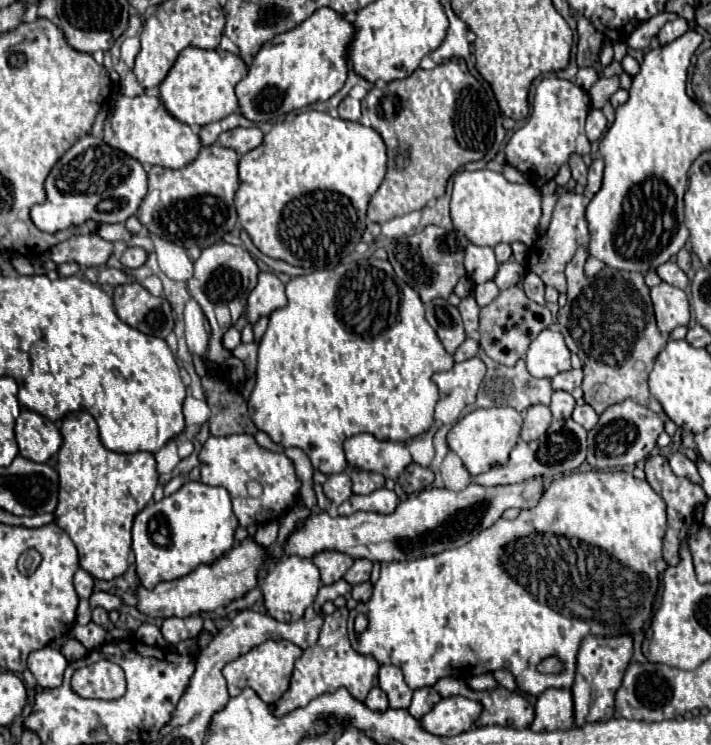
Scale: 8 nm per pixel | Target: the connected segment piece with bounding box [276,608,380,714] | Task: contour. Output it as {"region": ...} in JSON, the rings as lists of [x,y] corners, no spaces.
{"region":[[[336,608],[334,614],[324,616],[324,626],[320,630],[320,638],[314,646],[306,648],[302,656],[296,660],[294,674],[290,680],[288,692],[276,702],[276,714],[286,714],[288,710],[296,710],[300,706],[306,706],[312,698],[318,698],[326,692],[336,692],[338,688],[348,688],[354,698],[364,700],[370,688],[378,684],[378,668],[374,656],[362,656],[358,654],[348,638],[348,608]]]}

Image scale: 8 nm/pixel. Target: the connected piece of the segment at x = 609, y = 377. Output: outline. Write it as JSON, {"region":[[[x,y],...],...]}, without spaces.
{"region":[[[580,246],[566,266],[568,302],[558,310],[558,326],[570,352],[584,358],[584,400],[602,414],[608,406],[622,400],[634,400],[652,412],[662,412],[662,406],[648,390],[648,374],[656,356],[666,346],[664,336],[656,328],[650,290],[640,272],[622,272],[602,268],[594,278],[584,276],[586,246]]]}

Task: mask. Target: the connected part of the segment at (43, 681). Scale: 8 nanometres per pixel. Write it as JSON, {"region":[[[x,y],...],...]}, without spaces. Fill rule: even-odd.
{"region":[[[44,646],[28,656],[28,668],[42,688],[56,688],[62,684],[62,674],[68,662],[60,650]]]}

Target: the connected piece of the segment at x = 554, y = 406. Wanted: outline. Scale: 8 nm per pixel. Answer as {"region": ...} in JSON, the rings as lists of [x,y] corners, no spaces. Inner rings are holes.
{"region":[[[554,392],[552,394],[550,410],[552,410],[554,418],[570,418],[574,406],[576,406],[576,402],[570,392]]]}

